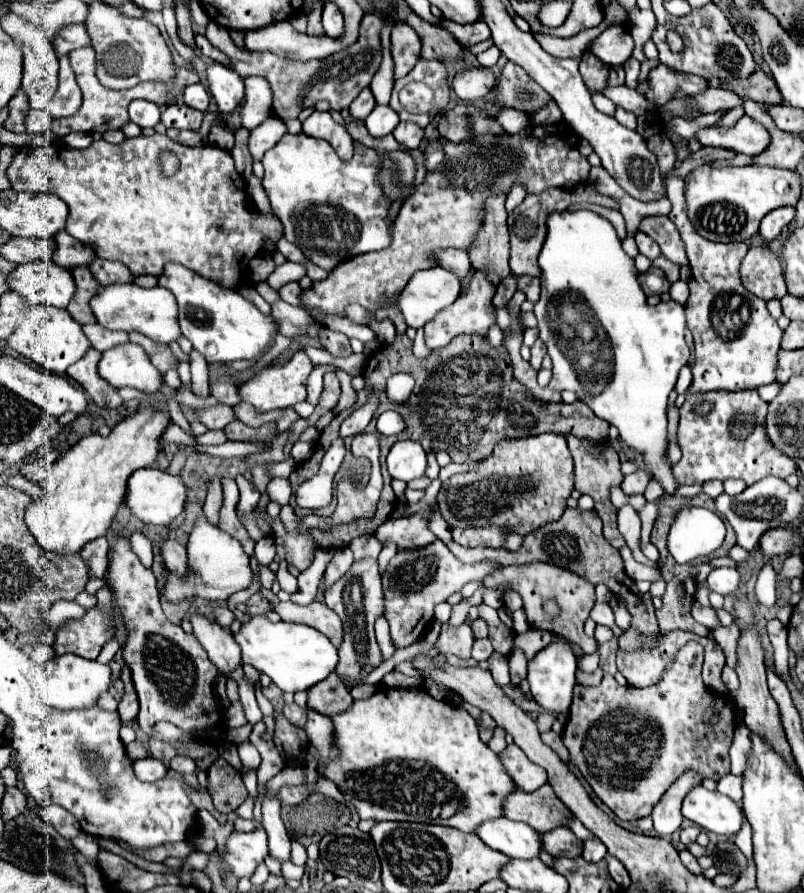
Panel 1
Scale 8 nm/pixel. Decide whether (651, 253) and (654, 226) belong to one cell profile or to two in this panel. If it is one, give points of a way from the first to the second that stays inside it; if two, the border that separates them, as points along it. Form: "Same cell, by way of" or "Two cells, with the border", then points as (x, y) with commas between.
Two cells, with the border (638, 231), (648, 234), (659, 244), (661, 255)

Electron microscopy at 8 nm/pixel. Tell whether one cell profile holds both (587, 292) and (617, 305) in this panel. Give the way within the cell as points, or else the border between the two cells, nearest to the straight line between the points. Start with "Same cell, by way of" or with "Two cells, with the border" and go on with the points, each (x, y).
Same cell, by way of (602, 299)

